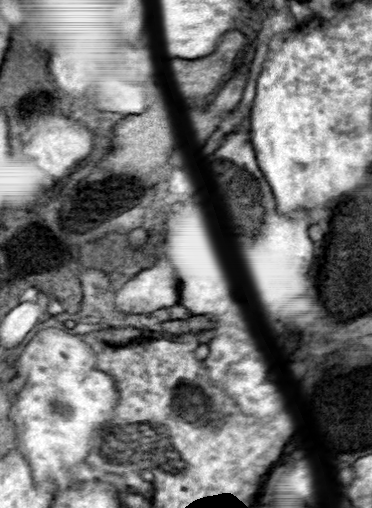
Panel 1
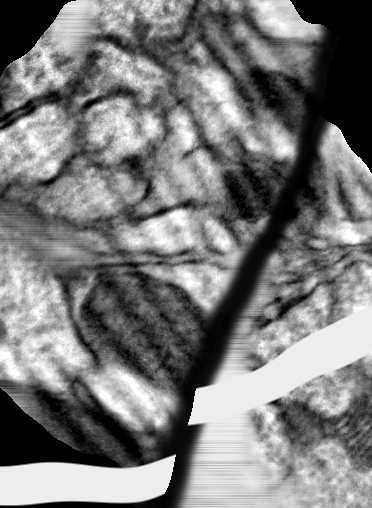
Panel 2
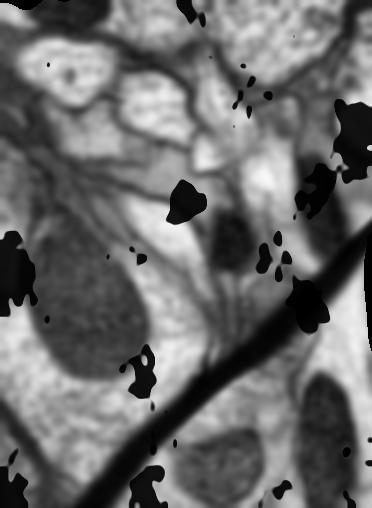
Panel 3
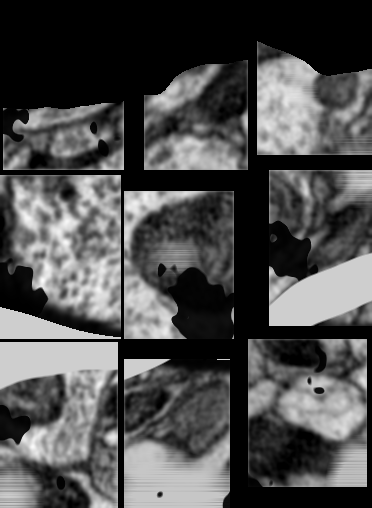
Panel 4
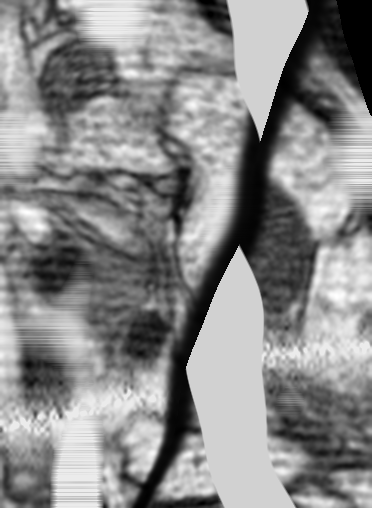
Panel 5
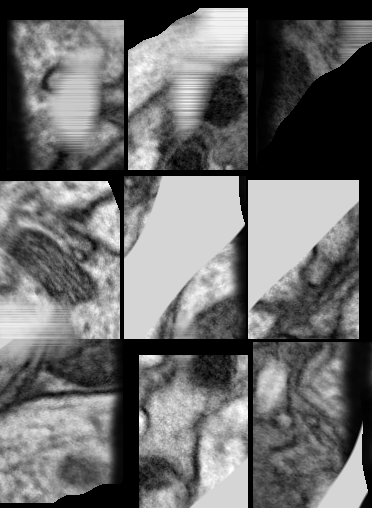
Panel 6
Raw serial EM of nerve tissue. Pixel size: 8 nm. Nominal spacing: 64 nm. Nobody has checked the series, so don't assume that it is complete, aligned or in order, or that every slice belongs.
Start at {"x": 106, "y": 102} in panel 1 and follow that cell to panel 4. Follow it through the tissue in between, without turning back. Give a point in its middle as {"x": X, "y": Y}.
{"x": 362, "y": 345}

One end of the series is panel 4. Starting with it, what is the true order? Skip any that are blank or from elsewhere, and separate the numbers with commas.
4, 3, 5, 2, 6, 1

